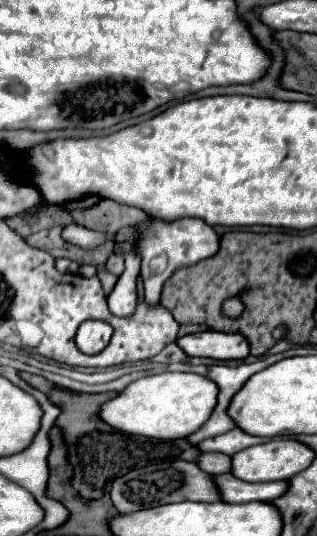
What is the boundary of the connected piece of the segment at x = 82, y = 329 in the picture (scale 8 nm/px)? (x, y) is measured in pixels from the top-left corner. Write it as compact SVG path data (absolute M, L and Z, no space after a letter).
M89 319L83 321L77 329L77 347L87 353L87 355L95 355L99 351L103 351L111 339L113 327L107 321L97 321L97 319Z

